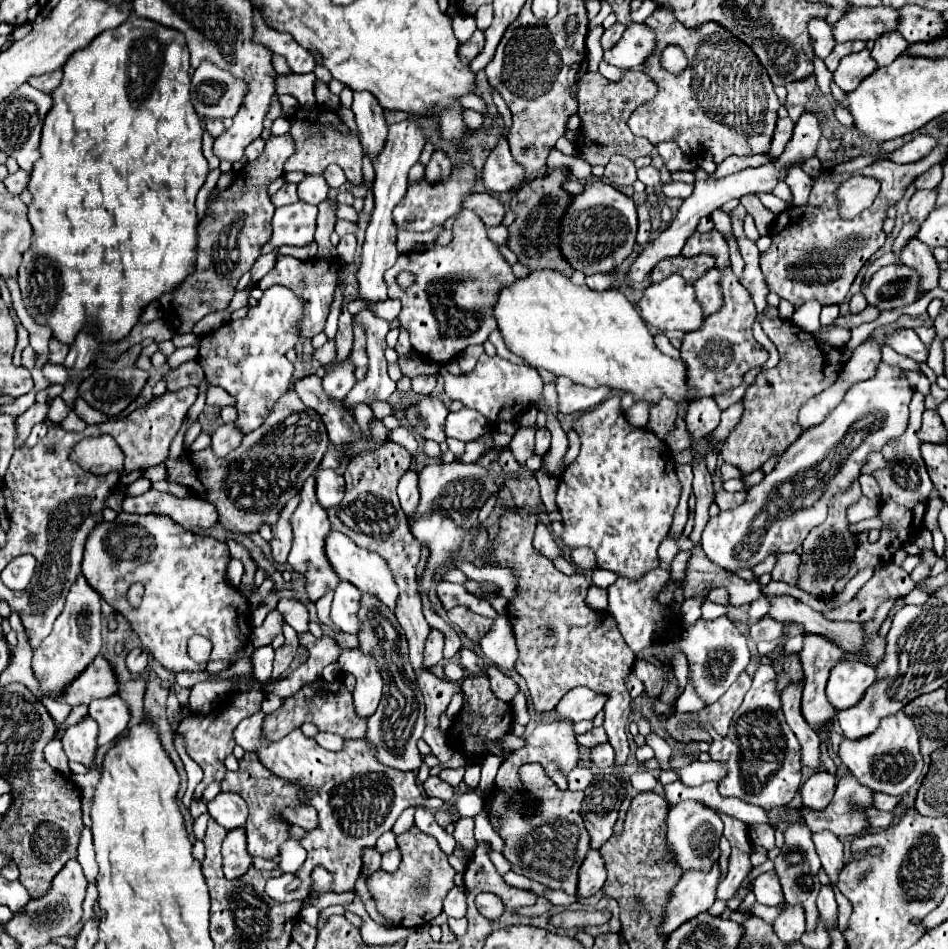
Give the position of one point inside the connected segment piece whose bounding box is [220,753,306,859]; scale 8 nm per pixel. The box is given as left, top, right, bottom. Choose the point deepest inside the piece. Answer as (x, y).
(261, 790)

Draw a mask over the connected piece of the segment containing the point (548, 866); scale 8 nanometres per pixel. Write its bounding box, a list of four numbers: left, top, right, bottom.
[484,763,588,895]

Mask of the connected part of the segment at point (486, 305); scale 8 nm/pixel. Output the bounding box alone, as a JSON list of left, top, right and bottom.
[386,209,516,365]

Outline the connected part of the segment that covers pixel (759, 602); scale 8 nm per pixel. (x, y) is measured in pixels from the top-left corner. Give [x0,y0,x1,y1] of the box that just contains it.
[748,597,770,621]

